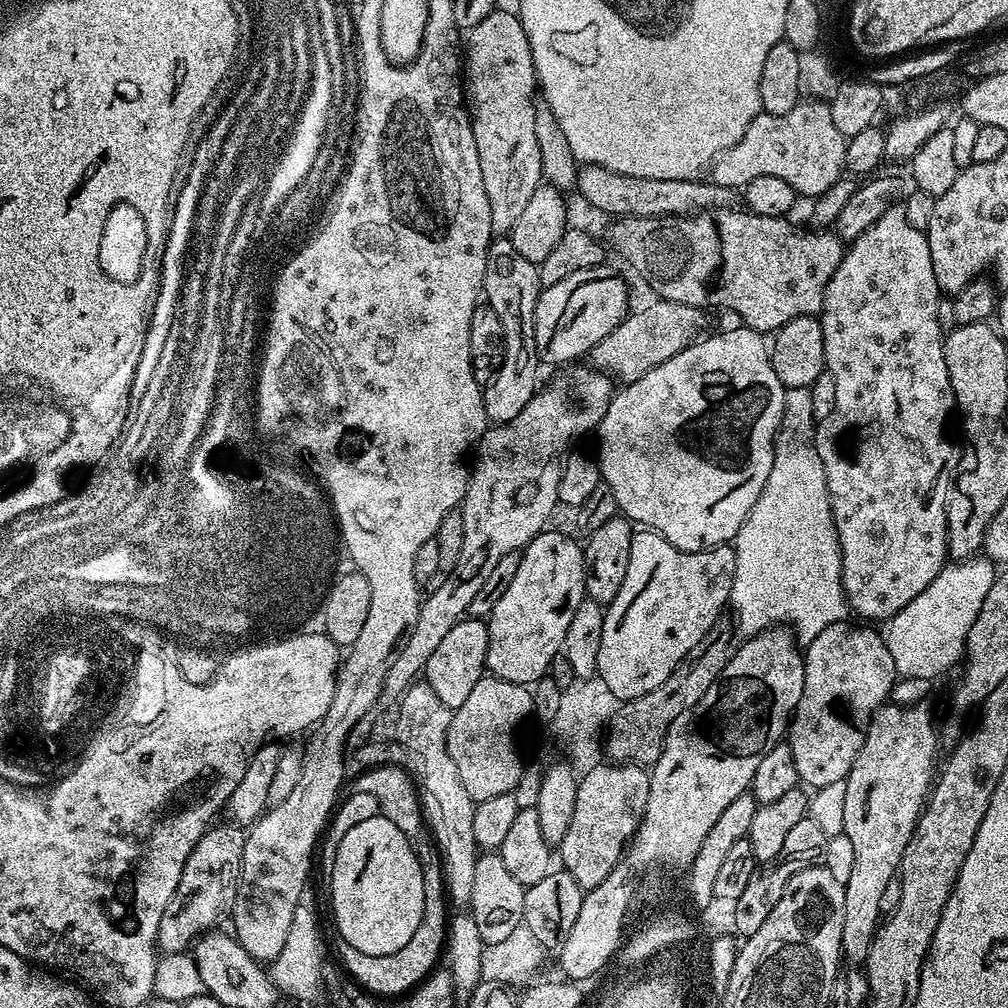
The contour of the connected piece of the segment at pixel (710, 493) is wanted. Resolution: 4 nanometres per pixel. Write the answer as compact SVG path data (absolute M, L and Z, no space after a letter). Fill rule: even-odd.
M735 327L729 332L708 336L705 340L697 339L678 354L674 354L674 358L662 362L662 366L654 366L654 370L642 374L642 378L638 378L633 384L624 384L621 392L619 389L613 395L598 429L600 478L603 484L610 486L617 509L633 525L657 532L659 536L666 538L666 542L670 542L670 546L683 552L705 552L708 548L717 548L719 544L735 541L742 522L746 522L746 514L750 514L754 502L758 502L758 494L762 494L762 486L766 486L766 478L770 478L770 466L774 466L774 450L777 435L781 431L780 419L784 413L786 389L778 374L774 374L769 341L753 328Z

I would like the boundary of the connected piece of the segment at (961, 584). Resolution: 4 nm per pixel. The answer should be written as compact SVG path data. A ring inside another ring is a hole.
M977 554L967 560L945 563L943 570L914 598L887 621L886 639L894 658L897 677L926 678L935 681L947 668L961 663L966 652L970 626L982 610L982 602L998 575L997 565Z

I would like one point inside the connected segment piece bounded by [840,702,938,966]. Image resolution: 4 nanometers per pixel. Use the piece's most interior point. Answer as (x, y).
(886, 789)

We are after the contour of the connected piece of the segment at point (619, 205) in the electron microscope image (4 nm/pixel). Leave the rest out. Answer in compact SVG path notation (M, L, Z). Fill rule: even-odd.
M585 164L578 171L575 191L592 208L611 218L622 216L683 216L707 214L714 208L733 207L733 189L723 188L704 178L667 180L666 178L634 178L606 170L606 166Z

